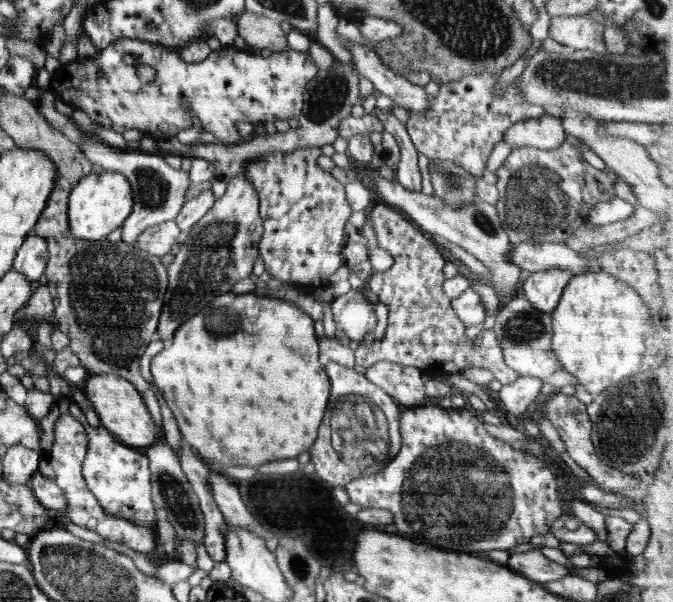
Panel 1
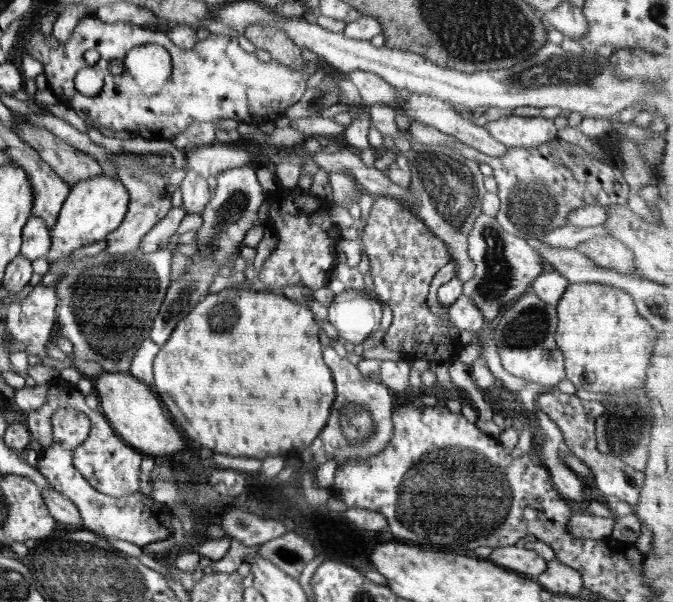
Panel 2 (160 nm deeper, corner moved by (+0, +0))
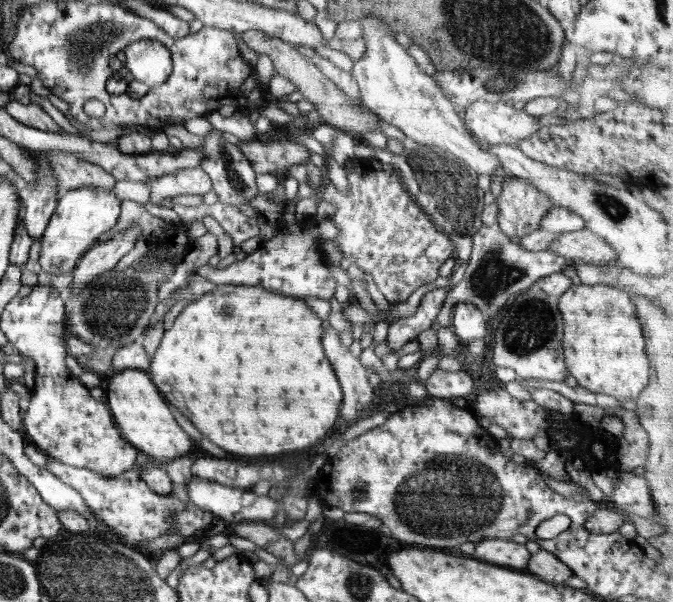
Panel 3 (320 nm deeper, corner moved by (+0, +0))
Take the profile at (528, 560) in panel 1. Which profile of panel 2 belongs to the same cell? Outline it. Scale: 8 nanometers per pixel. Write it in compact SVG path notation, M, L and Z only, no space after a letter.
M516 545L493 548L488 558L500 567L511 569L530 578L541 575L547 569L547 561L544 557L540 557L534 550L526 547L518 548Z

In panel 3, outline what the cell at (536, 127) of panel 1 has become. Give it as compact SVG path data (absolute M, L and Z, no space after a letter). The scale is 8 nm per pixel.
M476 100L461 115L466 127L488 146L516 146L540 128L539 117L530 116L504 101Z

